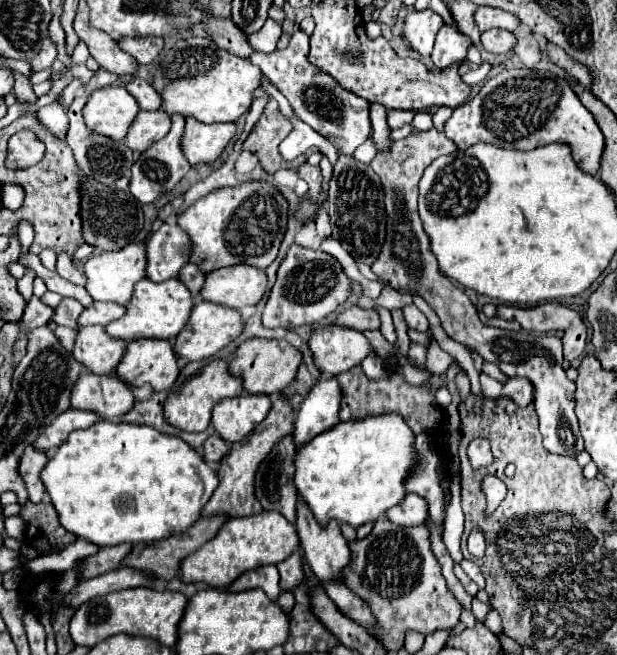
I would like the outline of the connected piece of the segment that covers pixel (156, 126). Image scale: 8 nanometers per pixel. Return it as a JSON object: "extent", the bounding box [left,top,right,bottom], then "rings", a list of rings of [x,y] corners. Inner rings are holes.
{"extent":[125,110,171,152],"rings":[[[141,110],[131,124],[131,130],[125,138],[125,144],[131,150],[145,152],[151,144],[165,138],[169,134],[169,130],[171,130],[171,118],[167,112],[163,112],[163,110],[145,112],[145,110]]]}

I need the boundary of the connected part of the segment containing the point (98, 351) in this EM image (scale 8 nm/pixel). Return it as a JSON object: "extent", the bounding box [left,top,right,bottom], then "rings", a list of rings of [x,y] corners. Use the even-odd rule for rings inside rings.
{"extent":[73,324,125,374],"rings":[[[95,324],[79,330],[73,356],[79,358],[79,362],[83,362],[83,366],[95,374],[111,374],[121,362],[125,350],[125,340],[109,336],[103,326]]]}

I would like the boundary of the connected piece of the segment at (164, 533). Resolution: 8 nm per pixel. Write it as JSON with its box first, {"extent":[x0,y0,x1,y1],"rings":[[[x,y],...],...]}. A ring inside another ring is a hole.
{"extent":[41,420,219,546],"rings":[[[99,420],[91,428],[71,432],[67,442],[49,458],[41,478],[63,526],[97,546],[157,542],[171,534],[181,534],[201,518],[207,498],[211,498],[219,484],[217,474],[207,466],[203,456],[179,436],[161,434],[151,426],[113,424],[109,420]]]}

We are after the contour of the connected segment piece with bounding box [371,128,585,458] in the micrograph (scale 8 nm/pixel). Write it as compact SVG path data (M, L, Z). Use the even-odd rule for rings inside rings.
M431 128L419 136L409 136L399 140L387 152L379 152L371 168L379 174L385 190L385 208L387 208L387 242L371 266L373 272L389 282L399 292L421 294L429 306L437 312L443 330L457 342L471 346L477 354L483 356L487 362L495 362L507 376L525 376L535 386L535 408L539 414L539 428L543 434L545 450L561 456L577 456L585 450L585 442L579 432L577 416L575 416L575 382L567 380L563 372L563 344L559 336L549 334L533 334L533 332L511 332L501 328L483 326L475 306L471 304L469 296L463 288L451 284L439 272L437 258L431 254L431 246L427 234L423 230L423 222L417 212L417 194L419 194L419 180L423 170L441 154L455 152L457 146L451 142L443 132Z

